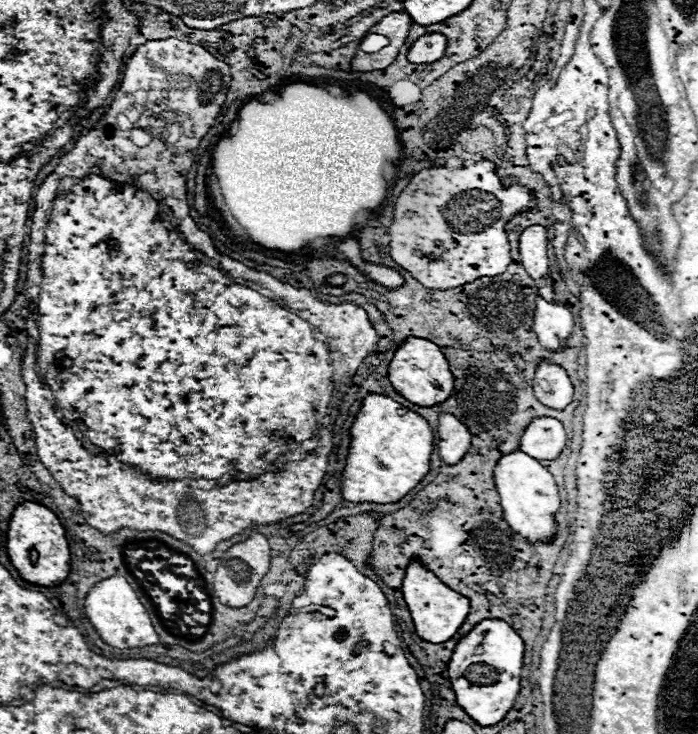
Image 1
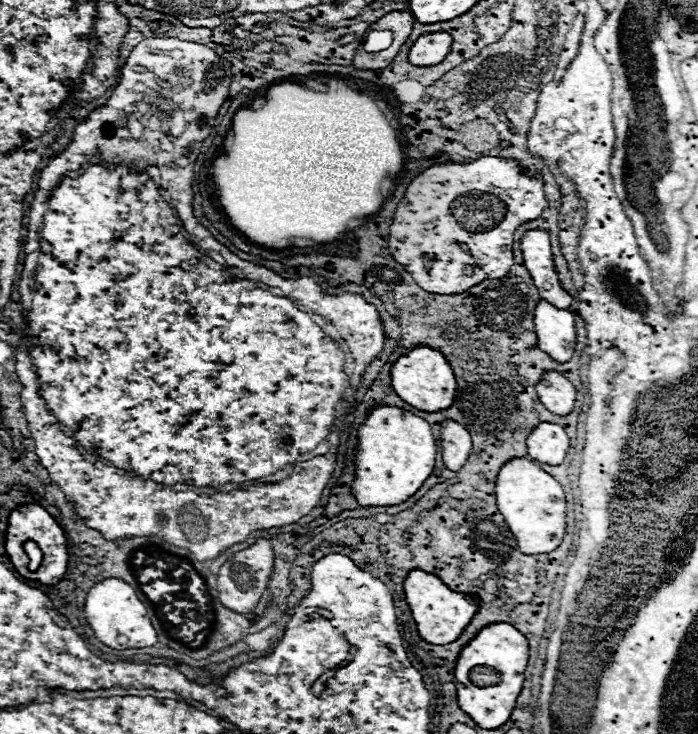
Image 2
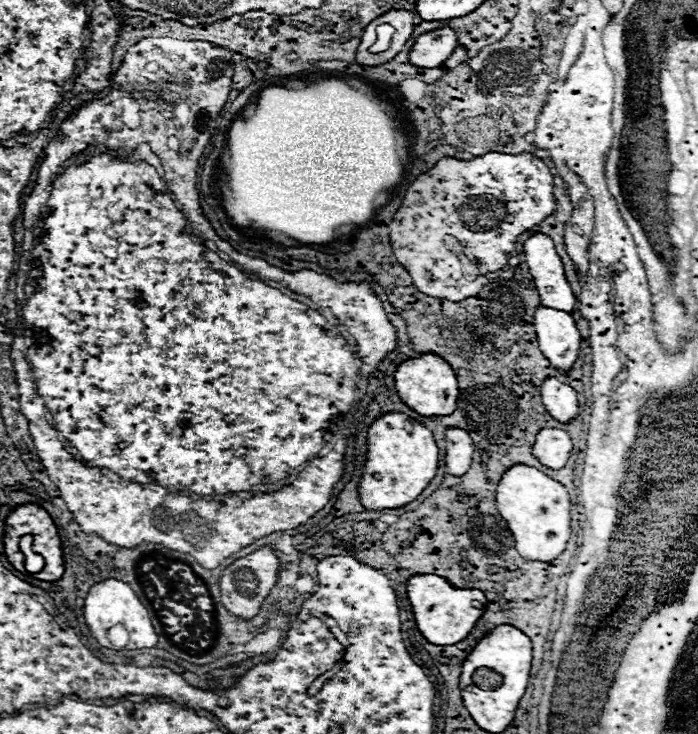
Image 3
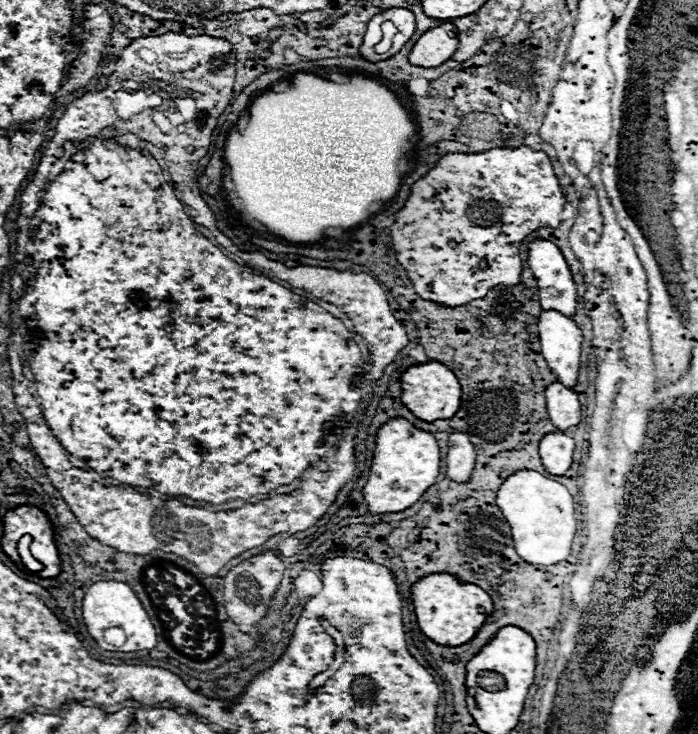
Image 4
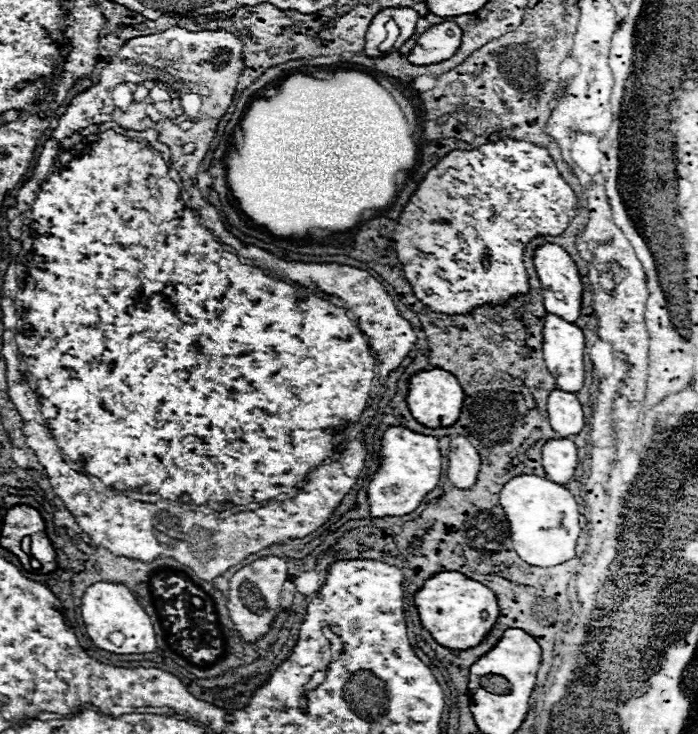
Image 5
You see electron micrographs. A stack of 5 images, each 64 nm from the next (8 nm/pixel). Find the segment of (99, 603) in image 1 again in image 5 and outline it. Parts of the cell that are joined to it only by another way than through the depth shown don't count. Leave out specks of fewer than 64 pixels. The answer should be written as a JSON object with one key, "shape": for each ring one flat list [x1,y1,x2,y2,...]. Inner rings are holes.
{"shape":[[114,582,92,584,82,596,82,620,86,624,88,636,102,650,114,654,142,654,156,650,156,632,150,622,150,616,144,612,144,608,138,604,134,594,124,584,114,584],[114,630,124,634,124,644,120,648,112,646,112,642,108,640,108,634]]}

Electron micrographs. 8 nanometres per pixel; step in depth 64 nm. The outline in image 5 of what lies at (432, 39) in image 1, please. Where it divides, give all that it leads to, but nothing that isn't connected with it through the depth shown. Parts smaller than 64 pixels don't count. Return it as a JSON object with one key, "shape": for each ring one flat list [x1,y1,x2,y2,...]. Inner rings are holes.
{"shape":[[442,22,428,28,412,48,408,60,416,66,444,62,456,54,462,42,462,30,456,22]]}

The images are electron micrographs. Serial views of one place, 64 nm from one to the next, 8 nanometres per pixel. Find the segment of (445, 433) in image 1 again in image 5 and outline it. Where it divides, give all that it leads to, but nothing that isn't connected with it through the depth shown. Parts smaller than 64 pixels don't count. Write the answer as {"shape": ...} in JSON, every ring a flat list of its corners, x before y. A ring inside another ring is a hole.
{"shape":[[464,436,452,438,448,452,450,482,458,488,470,488,476,482,478,470,480,470,480,456,476,448]]}

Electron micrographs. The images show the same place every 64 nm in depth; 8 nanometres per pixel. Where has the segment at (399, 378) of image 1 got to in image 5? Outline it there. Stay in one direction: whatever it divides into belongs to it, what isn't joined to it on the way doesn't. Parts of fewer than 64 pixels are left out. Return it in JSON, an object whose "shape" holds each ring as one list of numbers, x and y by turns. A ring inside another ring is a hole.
{"shape":[[440,368,420,370,420,372,412,374,410,380,408,380,406,404,412,412,412,416,428,428,454,424,458,420,460,410,462,410,462,402,464,402,464,390,462,390,460,382,456,380,456,376,448,374,446,370,440,370]]}

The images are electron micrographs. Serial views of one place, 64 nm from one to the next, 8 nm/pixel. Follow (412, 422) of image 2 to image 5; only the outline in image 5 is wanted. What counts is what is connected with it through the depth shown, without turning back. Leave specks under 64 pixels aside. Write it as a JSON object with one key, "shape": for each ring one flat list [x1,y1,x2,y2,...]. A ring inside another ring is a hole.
{"shape":[[390,426,382,436,380,468,368,484,370,516,404,516,418,508,422,498,436,488,442,472,438,438,412,432,404,426]]}

